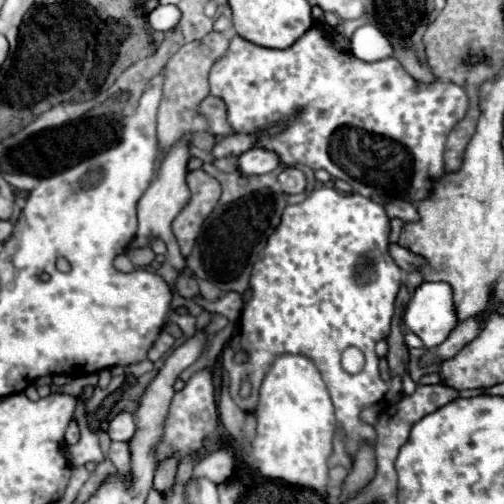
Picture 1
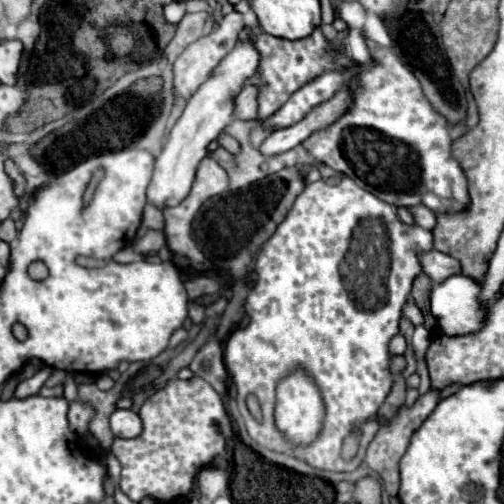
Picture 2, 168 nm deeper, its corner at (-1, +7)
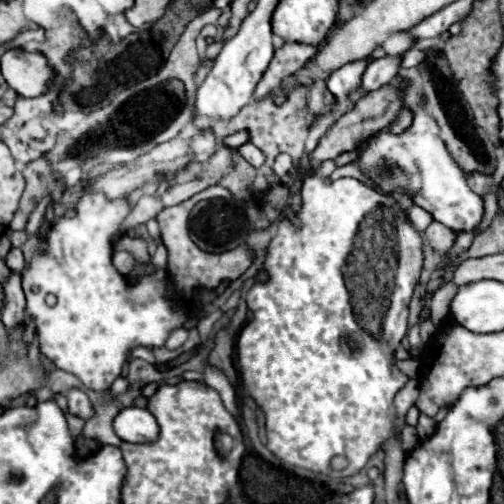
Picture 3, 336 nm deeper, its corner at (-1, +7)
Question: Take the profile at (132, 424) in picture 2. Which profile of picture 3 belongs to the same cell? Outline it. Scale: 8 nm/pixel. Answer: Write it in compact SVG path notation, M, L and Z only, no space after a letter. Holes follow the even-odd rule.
M128 407L114 419L114 431L128 443L150 443L158 439L156 417L142 407Z

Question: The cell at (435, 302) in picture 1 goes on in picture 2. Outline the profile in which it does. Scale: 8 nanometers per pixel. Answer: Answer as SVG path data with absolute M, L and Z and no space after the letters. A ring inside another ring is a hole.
M452 275L442 283L434 283L430 291L430 313L436 319L436 327L444 335L466 335L478 331L486 317L486 311L480 307L478 295L480 295L480 283L464 275Z

